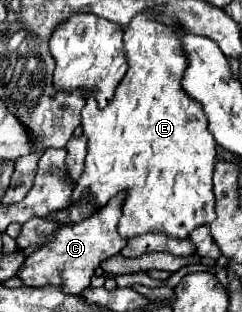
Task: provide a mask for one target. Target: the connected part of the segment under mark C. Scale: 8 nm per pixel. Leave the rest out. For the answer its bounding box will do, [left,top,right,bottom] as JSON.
[17,200,125,294]

